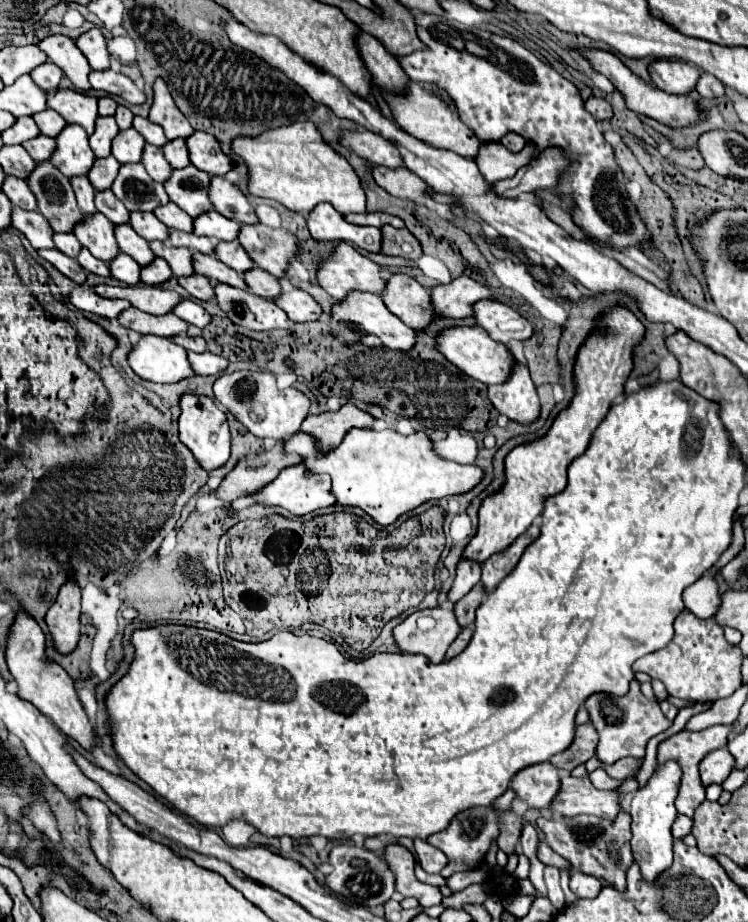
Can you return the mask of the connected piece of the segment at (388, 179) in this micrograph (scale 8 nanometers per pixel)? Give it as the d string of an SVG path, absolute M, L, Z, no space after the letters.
M373 164L373 180L377 186L387 190L389 194L397 198L407 198L407 200L417 200L419 196L429 196L429 190L421 178L417 178L411 170L407 168L385 168Z

